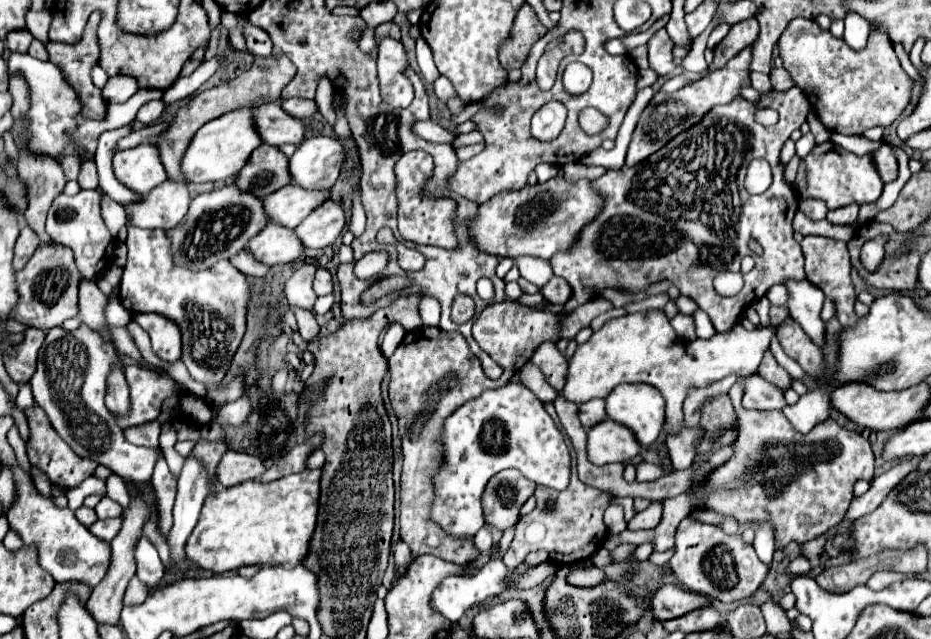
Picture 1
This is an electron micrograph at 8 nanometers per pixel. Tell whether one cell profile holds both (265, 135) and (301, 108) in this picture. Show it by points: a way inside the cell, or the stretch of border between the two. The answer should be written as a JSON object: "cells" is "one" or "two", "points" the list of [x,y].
{"cells":"two","points":[[281,104],[282,109],[286,110],[286,113],[288,115],[291,115],[296,119],[303,119],[305,121],[308,121]]}

